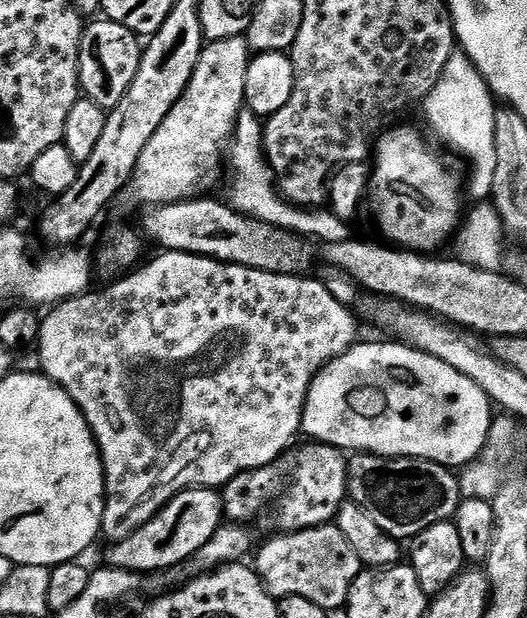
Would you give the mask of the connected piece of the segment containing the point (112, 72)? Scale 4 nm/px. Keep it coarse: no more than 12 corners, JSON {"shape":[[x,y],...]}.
{"shape":[[107,18],[85,27],[81,93],[116,108],[138,74],[141,37]]}

